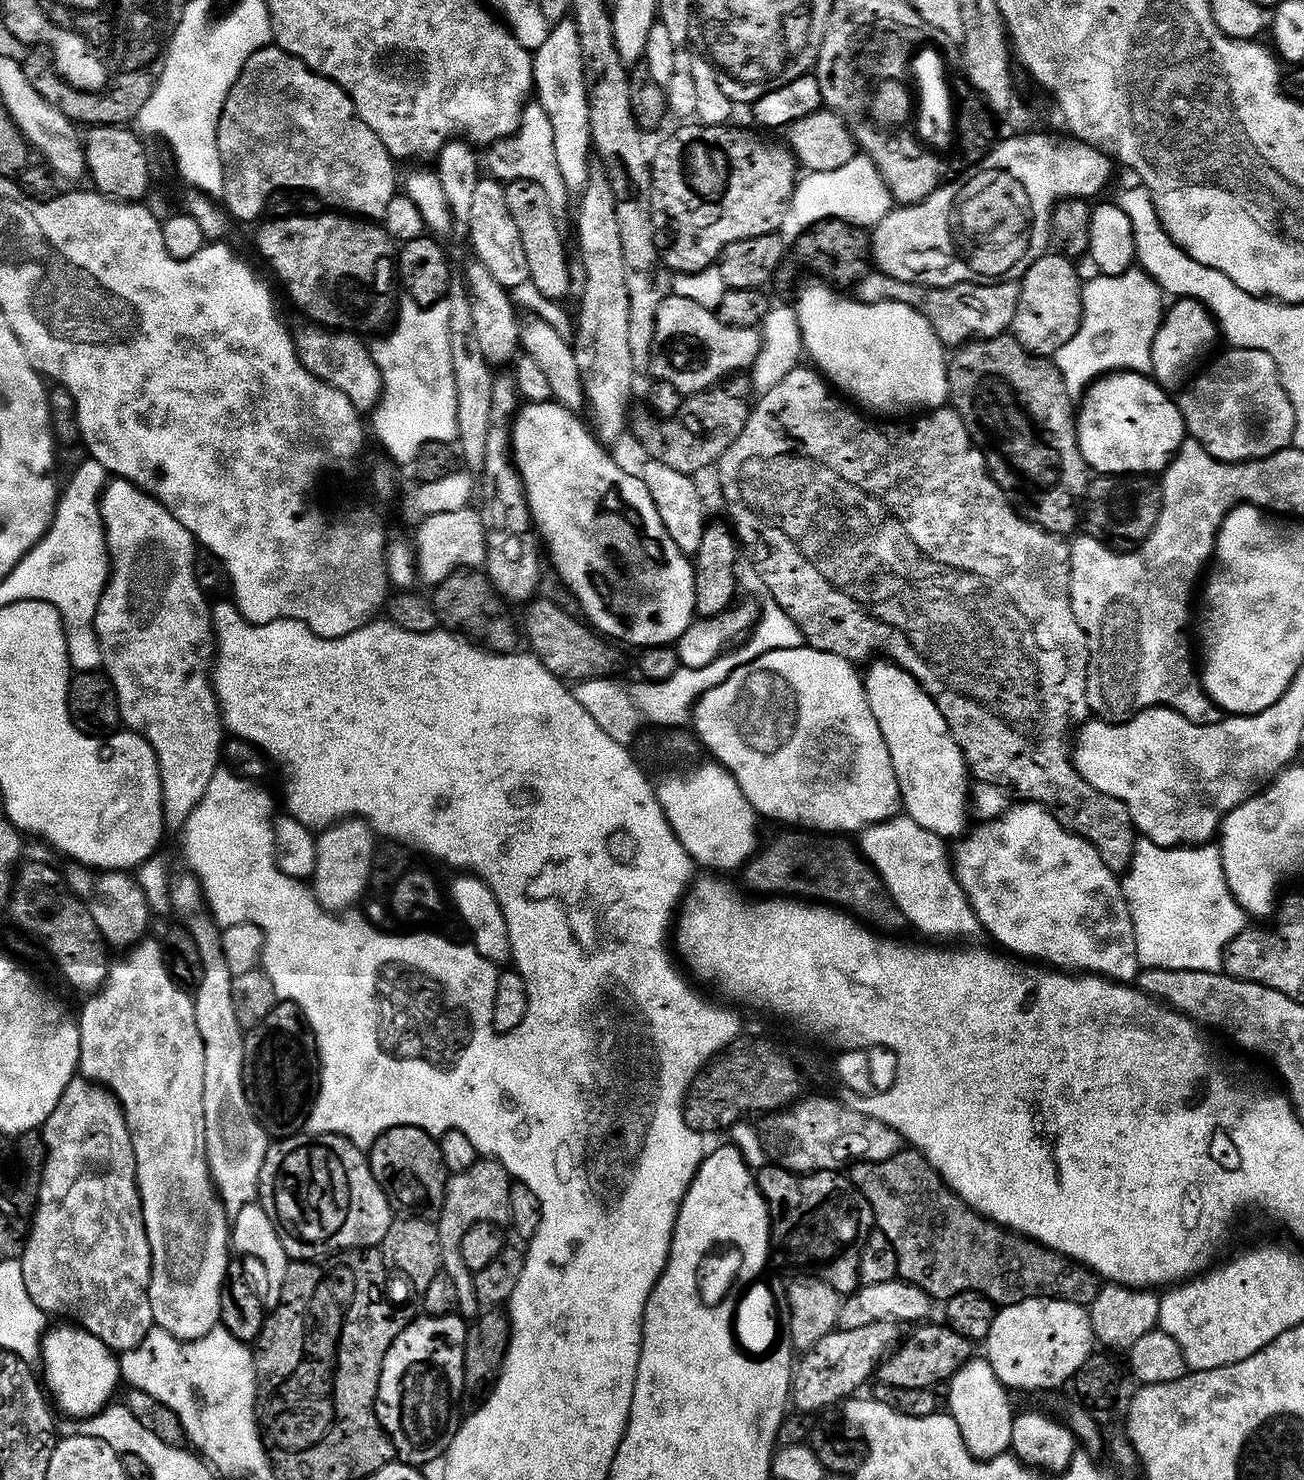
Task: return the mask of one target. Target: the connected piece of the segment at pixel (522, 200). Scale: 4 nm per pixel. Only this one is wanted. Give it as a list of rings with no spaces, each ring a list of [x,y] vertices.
[[[510,180],[503,185],[506,210],[513,219],[515,239],[522,246],[529,267],[529,281],[545,295],[546,299],[553,302],[563,301],[563,296],[568,292],[568,252],[564,249],[564,240],[560,237],[561,225],[554,218],[550,210],[550,202],[546,202],[546,194],[538,182],[529,180]]]

